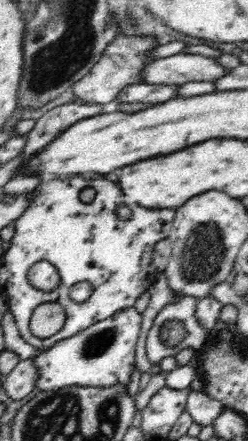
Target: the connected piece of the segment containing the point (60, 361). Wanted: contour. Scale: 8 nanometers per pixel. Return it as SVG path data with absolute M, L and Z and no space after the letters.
M126 309L113 316L94 322L74 335L56 341L45 350L40 350L29 360L34 364L37 376L34 388L53 392L56 389L73 386L104 389L104 387L128 387L132 375L137 370L134 359L136 343L140 337L142 316L136 309Z

